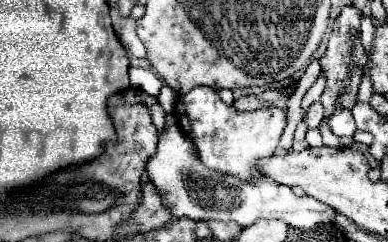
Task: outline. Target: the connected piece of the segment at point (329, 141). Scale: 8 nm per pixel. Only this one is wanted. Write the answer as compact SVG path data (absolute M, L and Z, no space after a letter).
M320 125L320 133L322 133L322 145L324 147L336 147L336 149L346 147L346 143L342 143L342 139L336 139L332 135L332 131L328 129L328 125Z

